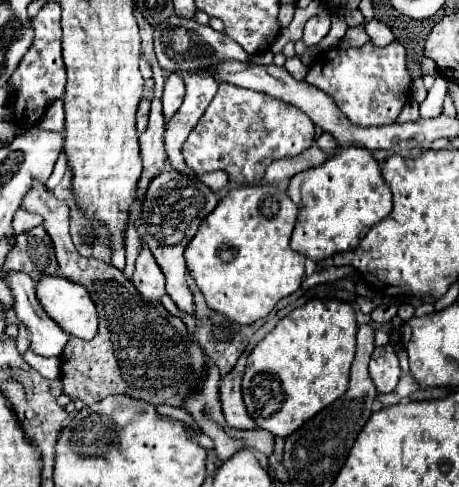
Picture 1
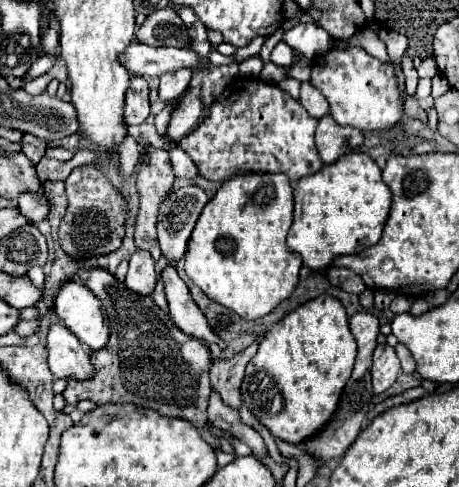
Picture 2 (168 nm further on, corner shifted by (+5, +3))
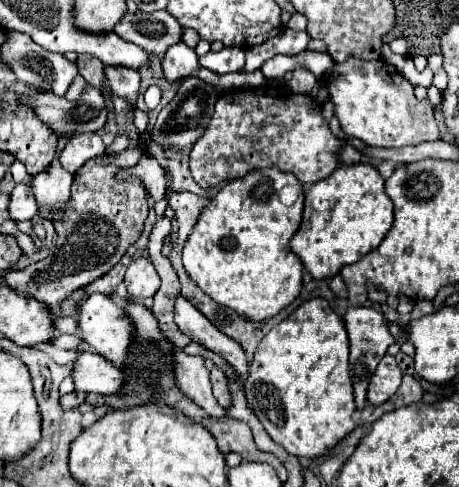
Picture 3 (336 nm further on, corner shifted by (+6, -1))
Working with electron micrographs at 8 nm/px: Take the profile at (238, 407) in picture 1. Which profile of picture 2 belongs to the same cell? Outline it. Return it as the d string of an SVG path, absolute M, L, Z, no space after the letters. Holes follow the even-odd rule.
M260 338L252 346L248 346L244 352L240 352L238 356L234 356L230 360L214 360L212 368L210 368L212 390L222 396L224 404L228 404L236 410L242 404L240 384L244 378L244 370L246 370L246 364L250 362L250 358L256 354L258 342L260 342Z

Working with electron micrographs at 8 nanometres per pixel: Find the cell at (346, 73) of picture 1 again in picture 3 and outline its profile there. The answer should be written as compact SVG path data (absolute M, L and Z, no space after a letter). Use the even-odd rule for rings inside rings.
M351 56L343 64L335 64L327 88L341 130L347 136L363 140L367 146L401 148L439 138L431 102L419 102L413 94L413 86L383 60L365 62Z

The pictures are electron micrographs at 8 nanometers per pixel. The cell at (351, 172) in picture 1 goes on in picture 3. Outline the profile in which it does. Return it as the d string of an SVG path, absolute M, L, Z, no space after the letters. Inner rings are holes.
M359 162L359 164L351 164L351 166L339 166L327 178L323 178L307 188L303 220L301 220L299 230L291 238L289 248L301 258L305 270L313 278L317 278L317 280L333 278L335 274L339 274L339 270L343 266L359 262L365 254L369 254L371 250L375 250L381 244L381 240L385 238L385 234L389 232L389 228L393 224L393 202L385 194L383 184L385 184L383 176L371 164Z

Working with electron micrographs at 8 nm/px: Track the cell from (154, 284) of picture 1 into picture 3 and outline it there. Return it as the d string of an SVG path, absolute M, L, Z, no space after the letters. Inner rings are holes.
M147 258L133 260L125 272L125 286L135 300L151 298L159 288L159 276L153 264Z

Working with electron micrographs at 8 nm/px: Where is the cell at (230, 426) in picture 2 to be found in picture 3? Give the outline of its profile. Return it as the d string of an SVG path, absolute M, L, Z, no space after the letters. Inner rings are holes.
M177 348L177 368L175 368L177 384L181 392L191 398L197 406L201 406L209 416L227 418L227 410L221 408L213 396L209 370L205 368L205 358L187 356Z

